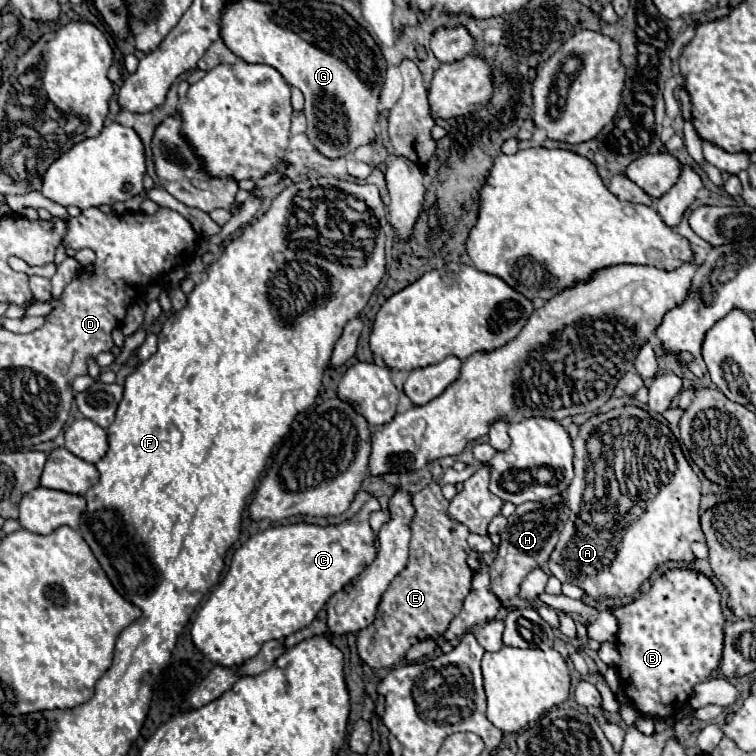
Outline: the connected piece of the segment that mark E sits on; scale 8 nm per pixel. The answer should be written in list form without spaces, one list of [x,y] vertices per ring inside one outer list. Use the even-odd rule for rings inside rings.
[[[426,485],[422,491],[412,495],[412,505],[416,509],[416,517],[410,525],[410,561],[382,595],[374,623],[356,635],[360,659],[374,669],[396,667],[404,661],[404,653],[416,641],[446,631],[450,621],[460,613],[470,591],[472,569],[466,563],[470,555],[470,547],[466,543],[470,531],[446,515],[448,501],[444,499],[440,485]]]

